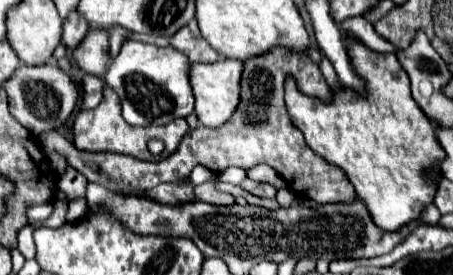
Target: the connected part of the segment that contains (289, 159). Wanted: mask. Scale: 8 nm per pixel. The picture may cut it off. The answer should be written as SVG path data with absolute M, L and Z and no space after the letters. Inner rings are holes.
M274 46L266 54L248 58L244 62L242 80L240 80L240 104L236 112L232 114L232 118L218 128L198 126L190 130L182 138L180 148L170 158L160 162L136 160L132 156L112 154L112 152L80 152L74 148L72 142L68 142L56 130L42 132L36 138L44 152L58 150L66 154L70 166L80 170L88 178L88 182L96 182L104 188L120 188L120 192L128 196L142 196L154 186L164 184L164 182L180 182L182 178L188 178L196 166L204 166L218 174L230 166L250 170L258 164L268 164L284 178L284 182L298 196L310 198L318 204L350 202L350 198L354 198L356 192L354 192L354 186L350 186L346 174L338 166L318 158L306 146L300 130L290 122L286 106L284 106L284 78L286 76L292 76L296 80L298 89L304 94L316 96L322 100L330 98L330 88L322 72L318 70L318 64L314 64L306 54L298 54L286 46ZM299 68L300 70L308 69L306 69L306 76L294 78L294 73L300 72Z

